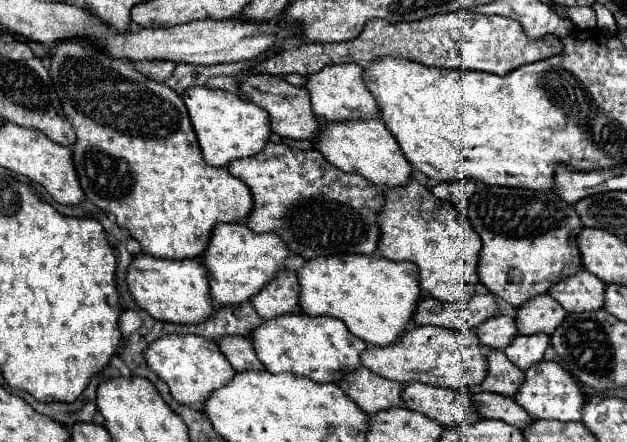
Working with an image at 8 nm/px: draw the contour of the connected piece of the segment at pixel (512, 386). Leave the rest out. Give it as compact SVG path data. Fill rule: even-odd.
M488 349L486 353L488 361L488 375L482 381L480 389L488 393L500 393L506 397L514 397L518 391L518 385L524 379L524 371L518 369L502 349Z

